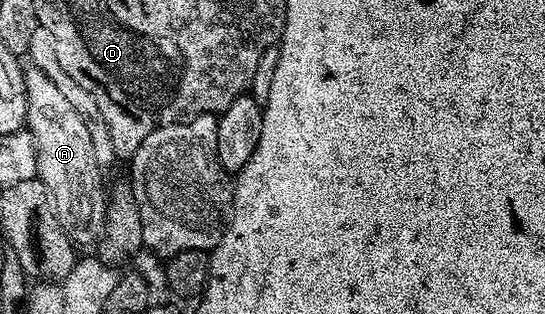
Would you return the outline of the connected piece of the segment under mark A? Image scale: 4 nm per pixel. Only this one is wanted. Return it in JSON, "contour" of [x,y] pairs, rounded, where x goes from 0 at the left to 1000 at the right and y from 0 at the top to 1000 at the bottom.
{"contour":[[[64,213],[44,220],[44,261],[48,264],[48,315],[51,318],[50,420],[57,424],[66,459],[70,494],[70,532],[66,535],[70,570],[84,583],[84,596],[95,624],[95,656],[103,666],[103,694],[117,723],[117,739],[132,758],[141,783],[152,787],[167,768],[182,771],[191,752],[191,701],[194,697],[194,589],[191,602],[191,564],[187,535],[174,513],[172,459],[165,449],[161,398],[128,341],[128,325],[114,306],[114,290],[92,264],[92,252],[77,223]]]}

